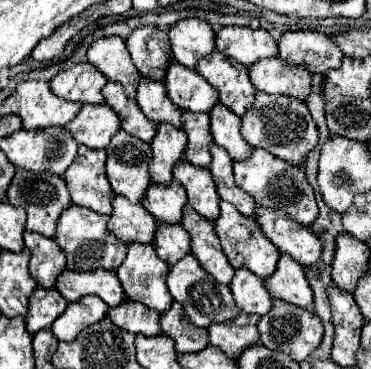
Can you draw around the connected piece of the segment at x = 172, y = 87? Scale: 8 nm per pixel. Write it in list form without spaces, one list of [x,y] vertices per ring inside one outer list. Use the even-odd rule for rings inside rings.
[[[176,62],[168,66],[164,86],[168,98],[182,110],[208,112],[218,102],[216,90],[196,70],[188,70]]]

